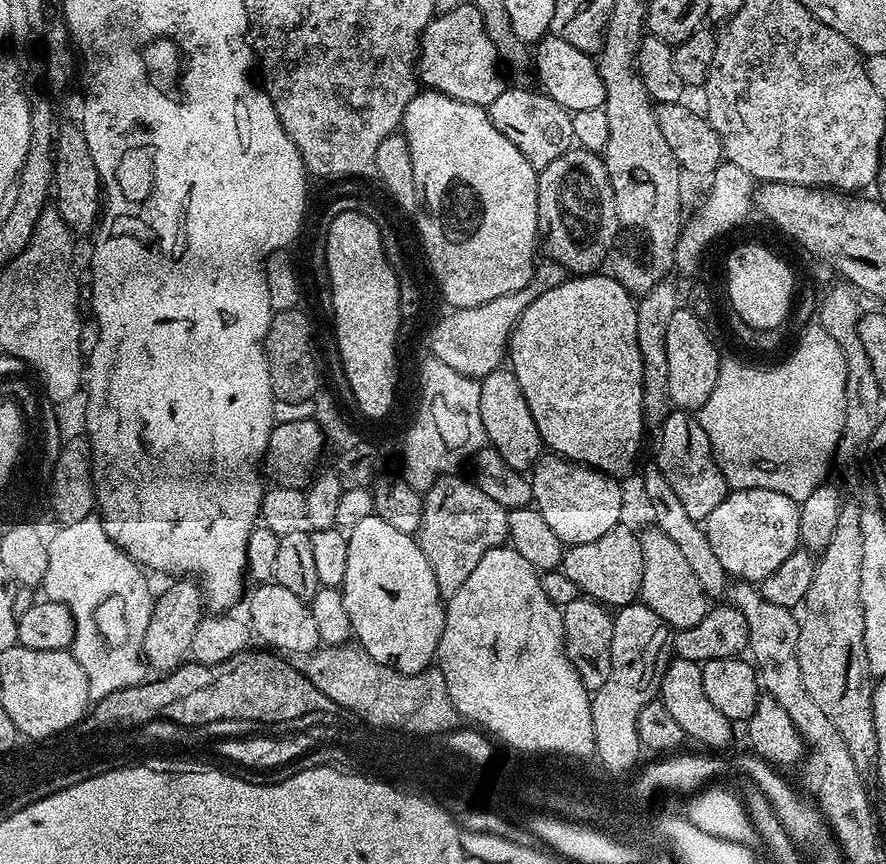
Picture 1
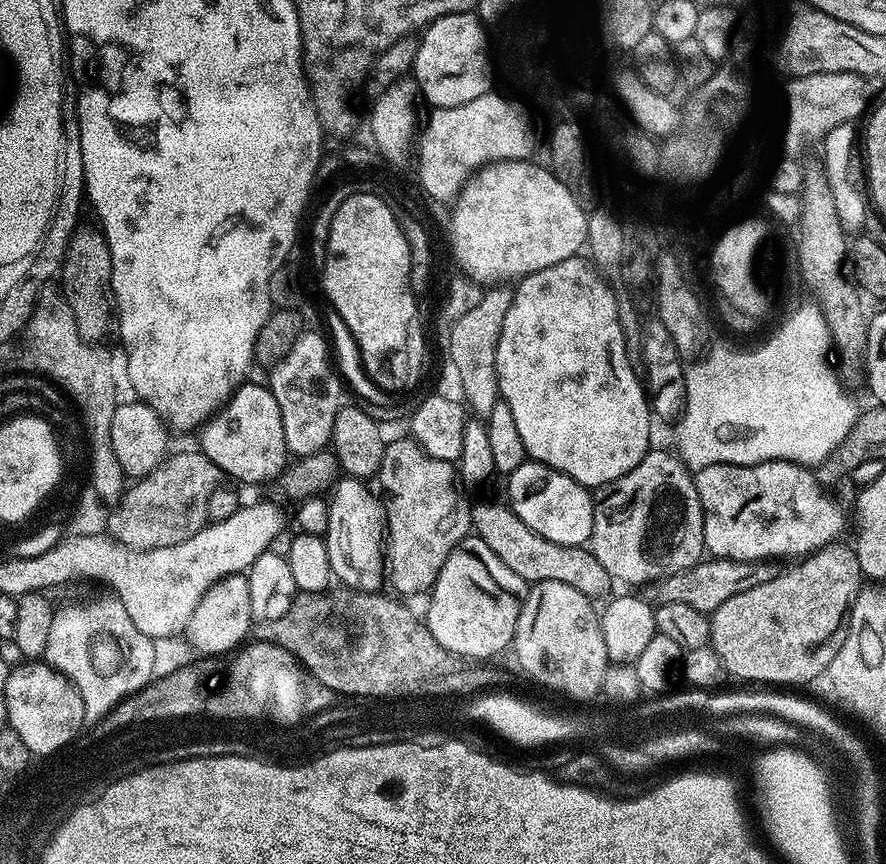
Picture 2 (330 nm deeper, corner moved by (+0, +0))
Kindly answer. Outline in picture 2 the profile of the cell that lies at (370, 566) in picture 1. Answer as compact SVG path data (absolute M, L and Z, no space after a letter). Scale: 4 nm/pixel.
M341 478L336 481L330 492L328 509L330 522L324 533L326 550L330 554L332 575L345 588L357 588L360 592L375 592L386 580L386 517L383 499L375 491L367 488L360 478Z

